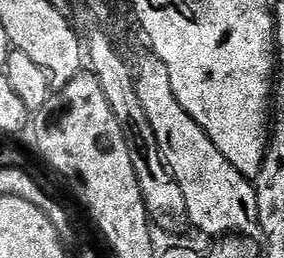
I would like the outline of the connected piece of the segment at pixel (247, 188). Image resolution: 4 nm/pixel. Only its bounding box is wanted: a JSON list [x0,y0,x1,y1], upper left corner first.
[131,55,260,239]

